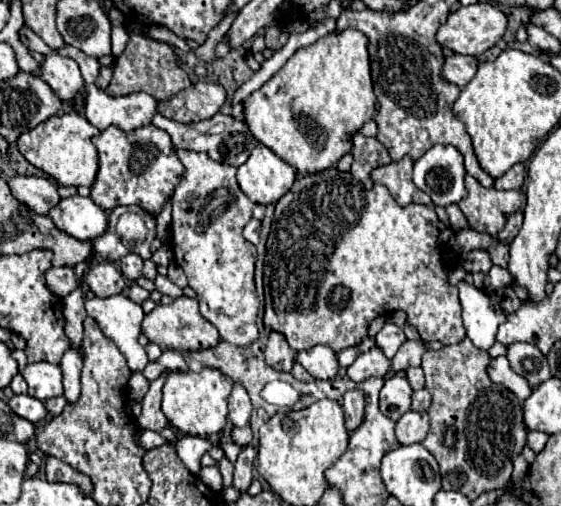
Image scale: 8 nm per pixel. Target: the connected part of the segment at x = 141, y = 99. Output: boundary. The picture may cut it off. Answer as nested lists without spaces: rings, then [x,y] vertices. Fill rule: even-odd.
[[[23,27],[23,29],[19,31],[19,35],[21,35],[23,45],[29,47],[29,49],[41,51],[41,53],[45,53],[45,55],[57,53],[57,55],[71,57],[73,61],[77,61],[77,65],[79,65],[79,69],[81,69],[81,75],[83,75],[83,79],[87,81],[85,117],[87,117],[87,121],[89,121],[91,125],[95,125],[99,131],[107,129],[109,125],[117,125],[117,127],[123,129],[123,131],[133,131],[133,129],[151,125],[151,119],[153,119],[153,115],[157,113],[157,101],[155,101],[151,95],[147,95],[147,93],[131,93],[131,95],[127,95],[127,97],[109,97],[105,91],[101,91],[101,89],[95,87],[95,77],[97,77],[97,71],[99,71],[99,61],[97,61],[95,57],[83,55],[83,51],[79,51],[79,49],[75,49],[75,47],[71,47],[71,45],[63,45],[61,49],[51,49],[51,47],[47,47],[33,31],[27,31],[27,27]]]

